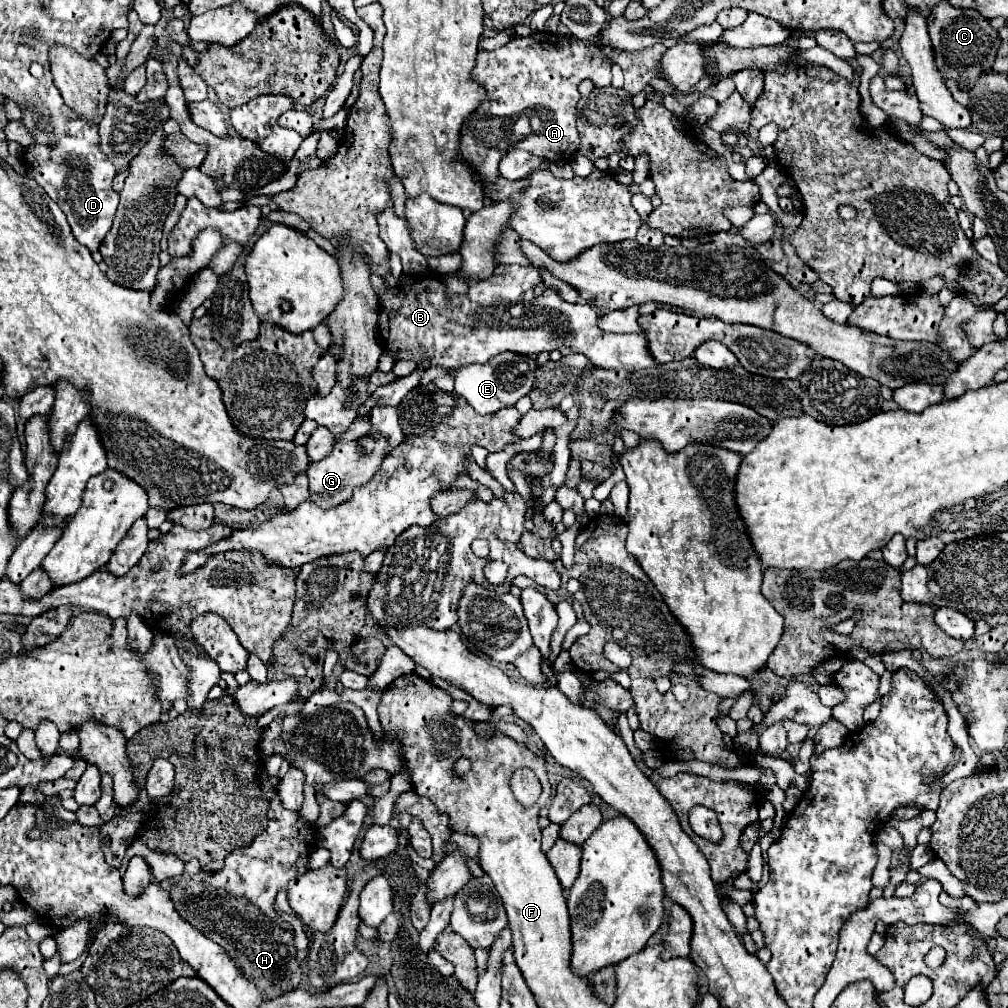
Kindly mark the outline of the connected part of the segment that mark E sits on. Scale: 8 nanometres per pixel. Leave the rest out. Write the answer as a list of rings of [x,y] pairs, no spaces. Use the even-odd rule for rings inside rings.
[[[499,354],[483,366],[467,366],[455,374],[455,396],[465,398],[479,414],[495,414],[505,406],[513,406],[521,396],[527,396],[533,386],[535,360],[515,354]]]

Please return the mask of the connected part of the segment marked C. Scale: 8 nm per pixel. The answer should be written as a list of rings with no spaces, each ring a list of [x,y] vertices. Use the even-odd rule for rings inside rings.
[[[947,2],[931,8],[929,36],[933,42],[935,64],[941,76],[951,80],[963,78],[969,88],[975,84],[975,78],[979,78],[983,68],[993,66],[1001,42],[997,30],[993,30],[991,24],[977,10],[955,10],[953,6],[947,6]]]

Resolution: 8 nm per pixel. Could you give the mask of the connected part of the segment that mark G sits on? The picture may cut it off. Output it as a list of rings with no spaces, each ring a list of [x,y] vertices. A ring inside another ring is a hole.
[[[363,436],[347,444],[337,444],[327,458],[311,464],[307,470],[311,502],[315,502],[319,508],[331,508],[339,506],[341,502],[347,502],[355,486],[371,480],[371,474],[379,470],[379,462],[383,462],[387,452],[389,452],[387,442],[383,442],[383,438],[371,438],[371,436]]]

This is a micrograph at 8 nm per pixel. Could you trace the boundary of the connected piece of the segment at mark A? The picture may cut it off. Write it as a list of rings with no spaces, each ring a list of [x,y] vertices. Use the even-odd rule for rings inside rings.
[[[535,32],[525,38],[513,36],[509,44],[497,50],[479,48],[471,78],[485,88],[487,96],[461,126],[461,156],[487,182],[499,176],[499,160],[511,148],[525,150],[549,162],[569,162],[579,148],[575,126],[577,84],[591,78],[595,86],[611,86],[611,66],[611,58],[595,42],[583,42],[573,36],[561,38],[549,32]]]

